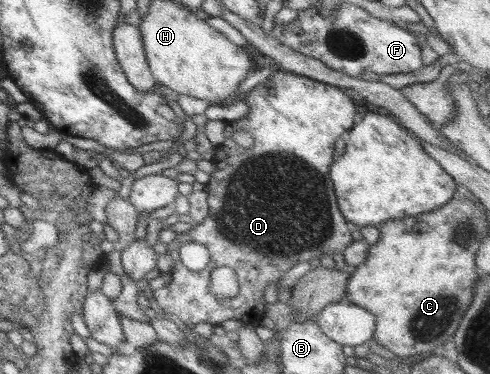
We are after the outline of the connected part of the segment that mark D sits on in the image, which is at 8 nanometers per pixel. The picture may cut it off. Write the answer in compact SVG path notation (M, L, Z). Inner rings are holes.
M278 71L267 81L258 84L243 95L249 105L249 112L239 120L226 122L223 132L224 141L215 147L212 158L215 170L205 183L208 194L209 216L198 225L175 237L168 243L167 253L175 264L170 270L167 285L151 292L151 305L165 314L179 318L186 325L194 326L199 322L221 325L225 320L241 320L246 325L255 324L261 316L265 287L278 284L288 270L299 262L310 262L322 256L334 256L354 241L347 220L341 215L336 203L336 194L330 179L330 166L335 159L335 141L347 134L353 126L355 104L341 91L340 87L318 82L308 77ZM235 130L246 130L253 139L249 148L235 144ZM187 241L202 244L210 252L209 264L199 272L189 271L179 260L180 244ZM220 266L232 268L238 276L239 294L220 301L210 293L211 271Z

